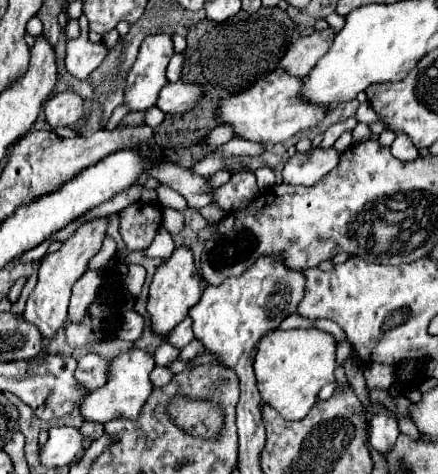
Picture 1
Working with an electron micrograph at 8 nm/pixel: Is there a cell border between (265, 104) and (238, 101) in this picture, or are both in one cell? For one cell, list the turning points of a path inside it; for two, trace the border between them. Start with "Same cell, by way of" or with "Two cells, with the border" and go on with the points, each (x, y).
Same cell, by way of (252, 102)

